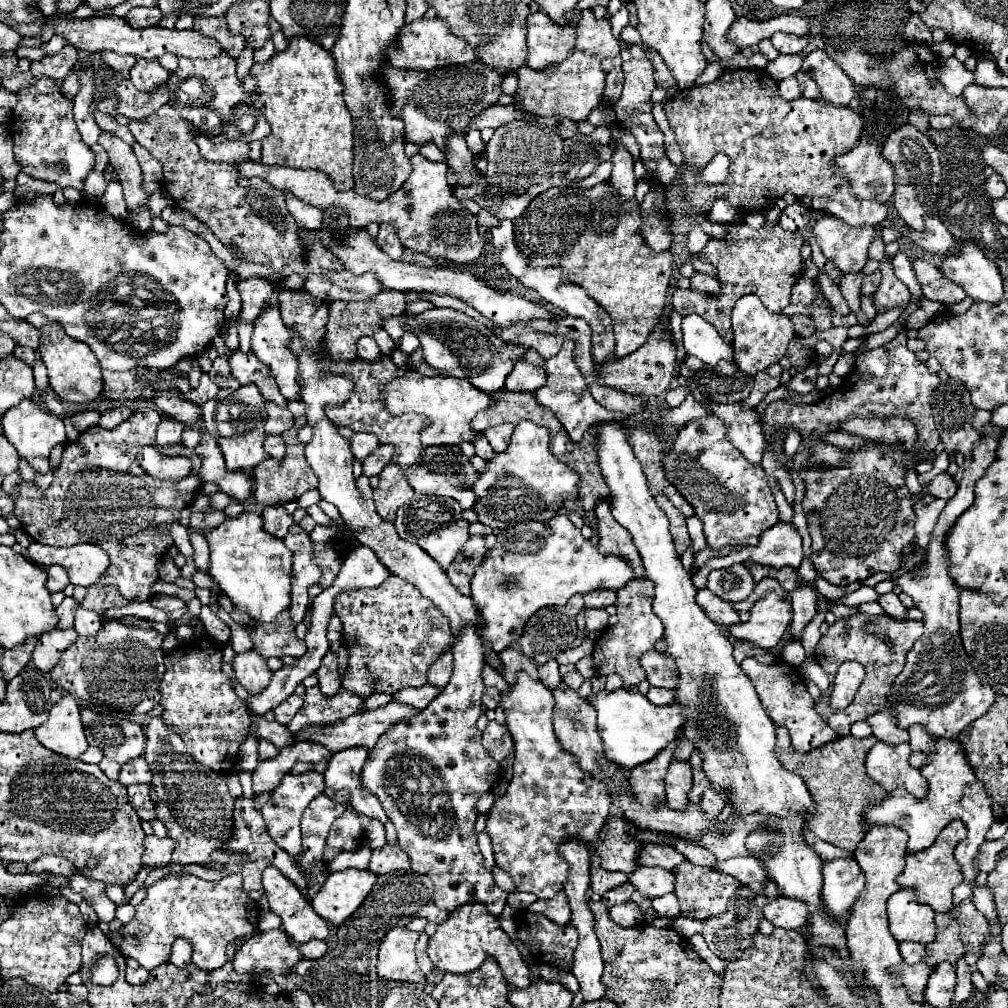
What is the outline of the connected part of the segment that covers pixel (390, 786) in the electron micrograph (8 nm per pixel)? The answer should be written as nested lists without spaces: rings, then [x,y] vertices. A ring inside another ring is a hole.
[[[465,624],[459,630],[451,650],[455,656],[455,672],[449,684],[425,710],[415,714],[415,718],[409,718],[409,722],[397,722],[397,726],[393,726],[389,734],[383,734],[379,738],[377,746],[369,752],[369,758],[361,770],[361,784],[363,790],[371,792],[375,798],[379,798],[379,802],[385,804],[387,816],[397,828],[399,846],[407,852],[411,860],[411,870],[431,878],[435,886],[433,900],[441,910],[453,912],[461,904],[481,902],[487,906],[489,914],[499,916],[507,902],[507,892],[503,892],[493,882],[493,874],[483,868],[483,856],[477,848],[477,832],[473,832],[473,824],[477,818],[475,802],[483,792],[493,790],[495,784],[501,780],[501,766],[483,750],[481,732],[475,728],[475,722],[483,710],[481,692],[485,690],[485,686],[481,684],[481,670],[485,666],[485,648],[473,624]]]

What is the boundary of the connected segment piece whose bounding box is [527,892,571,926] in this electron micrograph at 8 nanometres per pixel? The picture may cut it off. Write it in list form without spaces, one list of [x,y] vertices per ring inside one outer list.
[[[557,894],[551,900],[537,900],[533,902],[529,908],[529,912],[539,912],[543,916],[547,916],[549,920],[553,920],[559,926],[565,926],[571,920],[571,910],[569,910],[569,902],[565,898],[565,894]]]

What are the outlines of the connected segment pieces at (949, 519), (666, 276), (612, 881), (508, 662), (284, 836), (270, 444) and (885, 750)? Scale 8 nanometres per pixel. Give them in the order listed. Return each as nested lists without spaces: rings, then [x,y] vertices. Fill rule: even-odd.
[[[987,426],[983,430],[981,442],[973,450],[973,462],[971,466],[963,472],[961,486],[957,494],[947,502],[943,508],[939,522],[933,530],[931,544],[927,548],[927,562],[921,572],[915,574],[901,574],[897,578],[897,584],[905,594],[909,594],[915,602],[915,606],[925,614],[925,632],[923,636],[915,642],[915,646],[907,654],[907,662],[903,672],[895,678],[893,688],[891,688],[891,702],[893,708],[897,710],[897,720],[901,728],[909,728],[913,724],[923,724],[931,734],[937,738],[957,738],[965,726],[969,726],[973,720],[981,718],[995,700],[995,692],[979,682],[975,676],[969,656],[963,648],[961,636],[959,636],[959,586],[953,582],[949,576],[949,552],[945,546],[947,534],[951,526],[957,522],[957,518],[973,504],[975,500],[975,482],[985,476],[987,468],[995,460],[995,450],[999,444],[1001,428],[991,428]]]
[[[605,182],[593,188],[549,188],[535,196],[513,222],[517,246],[533,266],[561,266],[565,280],[585,288],[605,308],[615,330],[617,358],[639,350],[647,342],[657,326],[657,316],[663,314],[665,300],[659,300],[659,296],[669,296],[671,280],[675,280],[677,272],[677,256],[671,250],[655,252],[645,246],[639,220],[639,202],[635,198],[621,198],[617,188]],[[571,256],[577,262],[571,262]]]
[[[597,854],[591,856],[591,890],[595,894],[603,896],[623,882],[627,882],[627,876],[623,872],[607,872],[601,868],[601,858],[597,858]]]
[[[505,648],[501,654],[499,654],[499,660],[501,660],[501,674],[503,678],[513,684],[515,678],[517,678],[517,672],[519,670],[527,670],[535,680],[537,680],[537,666],[531,664],[529,658],[525,658],[517,648]]]
[[[305,772],[305,774],[299,774],[299,776],[289,773],[284,776],[281,786],[271,794],[269,806],[265,806],[261,810],[269,836],[277,842],[279,848],[287,850],[293,858],[301,858],[301,854],[303,854],[299,820],[301,820],[301,814],[303,814],[305,806],[317,796],[317,792],[321,792],[321,790],[317,790],[317,784],[321,784],[321,786],[325,784],[325,778],[319,772]],[[307,788],[309,788],[309,792],[307,792]]]
[[[275,434],[275,436],[267,436],[265,438],[265,452],[277,460],[281,460],[285,456],[285,440],[283,436]]]
[[[877,742],[867,752],[867,774],[879,782],[887,792],[897,786],[907,788],[913,796],[923,798],[927,794],[927,780],[921,772],[907,762],[909,744],[889,746],[887,742]]]

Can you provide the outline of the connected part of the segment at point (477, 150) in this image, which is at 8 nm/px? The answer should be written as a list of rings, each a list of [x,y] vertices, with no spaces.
[[[469,130],[469,132],[465,134],[465,140],[467,140],[469,150],[471,150],[475,156],[481,156],[481,152],[485,150],[485,144],[483,144],[483,140],[481,140],[481,136],[479,136],[479,130]]]

